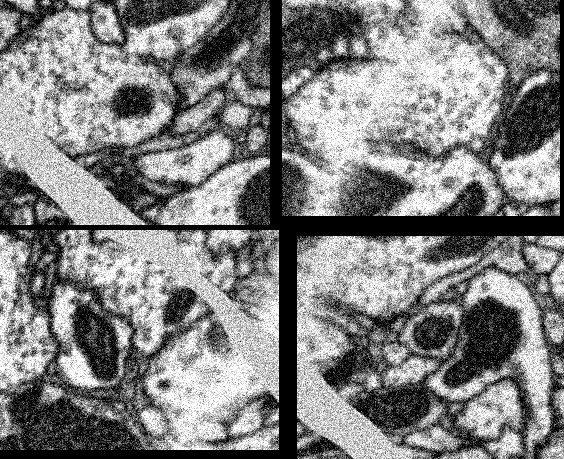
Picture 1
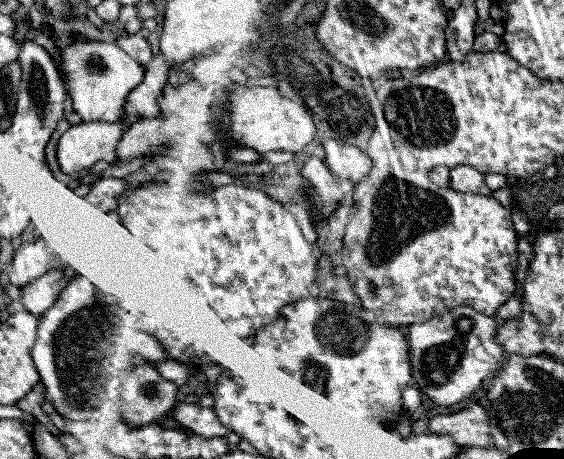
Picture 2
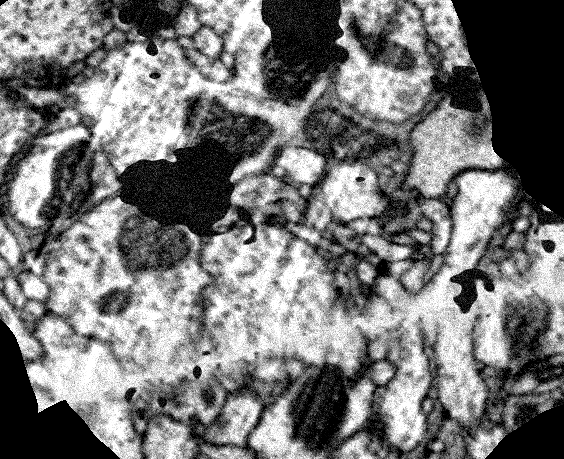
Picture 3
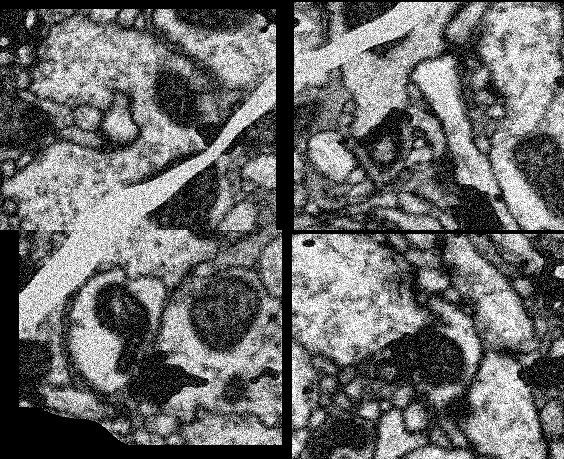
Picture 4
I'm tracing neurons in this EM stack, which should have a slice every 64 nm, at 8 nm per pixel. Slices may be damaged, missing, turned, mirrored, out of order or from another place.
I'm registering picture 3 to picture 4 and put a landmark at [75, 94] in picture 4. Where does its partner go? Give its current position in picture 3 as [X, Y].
[211, 9]

